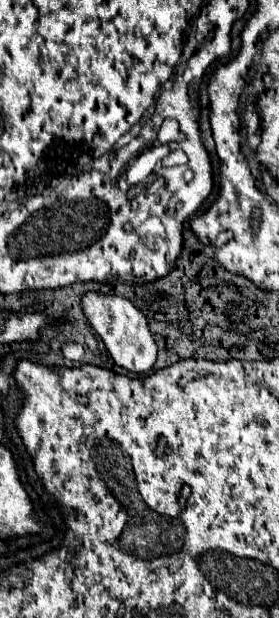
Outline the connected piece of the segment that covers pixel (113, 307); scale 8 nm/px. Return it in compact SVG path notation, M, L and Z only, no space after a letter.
M89 291L81 297L81 309L83 315L87 317L89 327L105 341L107 351L111 353L111 357L115 357L115 363L135 373L143 373L155 365L157 359L155 339L149 331L145 315L129 299Z

